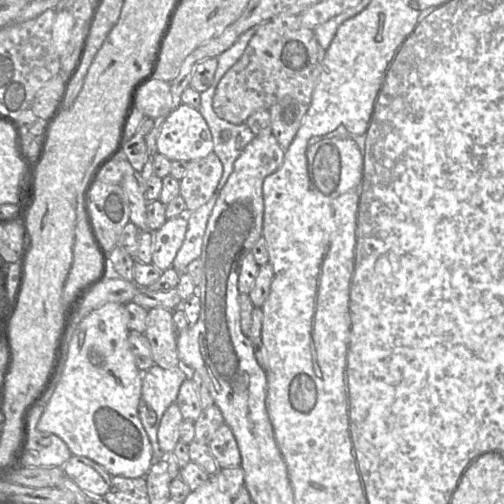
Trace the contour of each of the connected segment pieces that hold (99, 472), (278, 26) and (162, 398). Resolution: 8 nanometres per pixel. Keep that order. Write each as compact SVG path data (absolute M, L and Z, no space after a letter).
M72 455L62 469L80 489L90 495L103 497L109 490L112 476L86 457Z
M299 15L271 18L256 27L240 59L218 82L212 100L214 112L233 124L243 124L258 110L268 110L285 98L294 98L308 106L320 71L323 50L312 28L304 26Z
M153 365L142 373L141 400L160 419L167 408L176 402L181 384L189 377L190 371L183 365L163 369Z

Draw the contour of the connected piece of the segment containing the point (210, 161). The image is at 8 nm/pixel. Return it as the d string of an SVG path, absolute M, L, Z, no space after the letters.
M214 152L188 162L185 174L179 180L179 195L188 211L194 211L215 198L222 174L223 165Z

